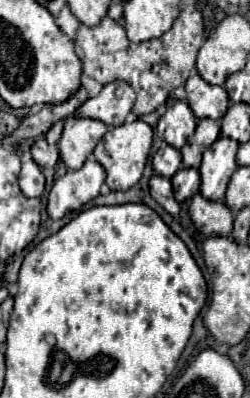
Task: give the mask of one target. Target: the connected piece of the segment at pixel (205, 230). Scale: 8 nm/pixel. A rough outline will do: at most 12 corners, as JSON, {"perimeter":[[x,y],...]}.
{"perimeter":[[195,194],[189,214],[205,236],[229,236],[233,214]]}

